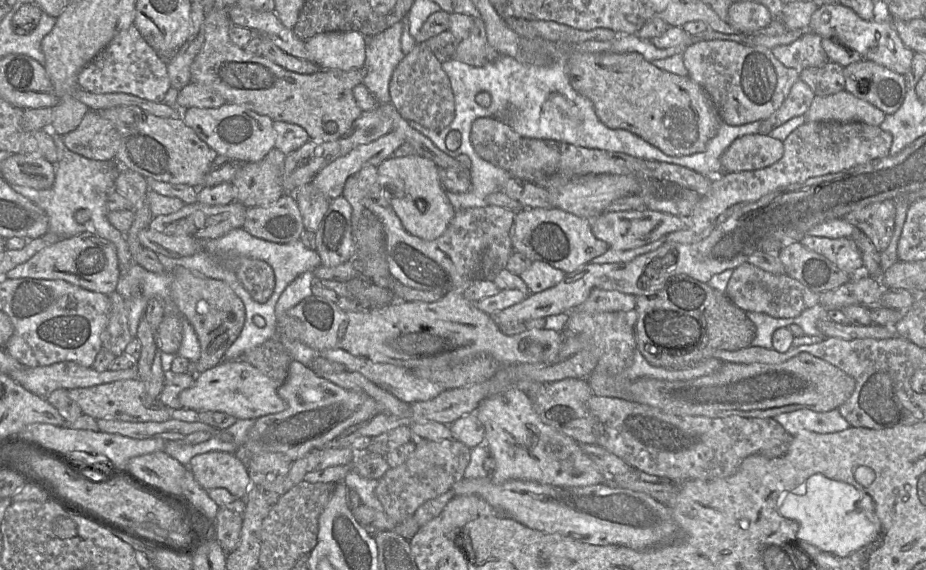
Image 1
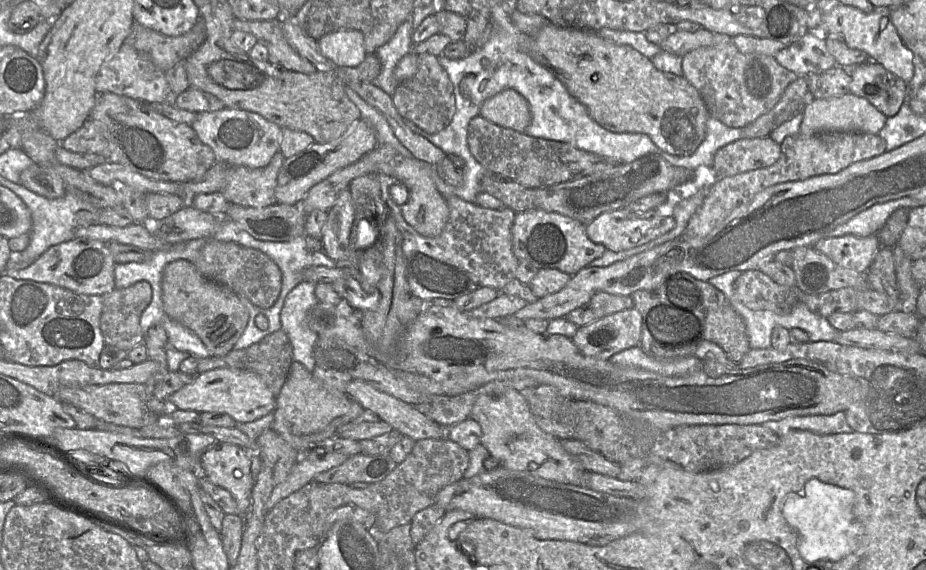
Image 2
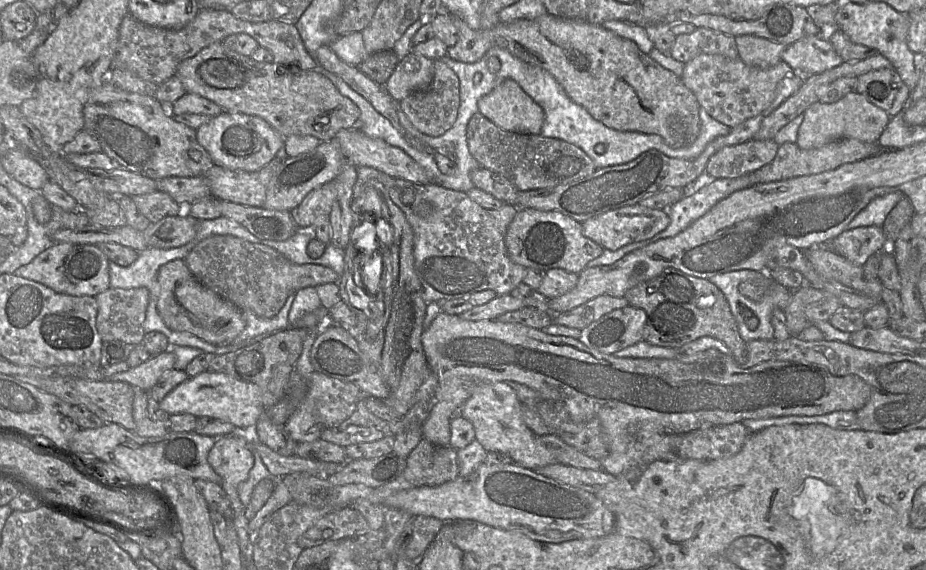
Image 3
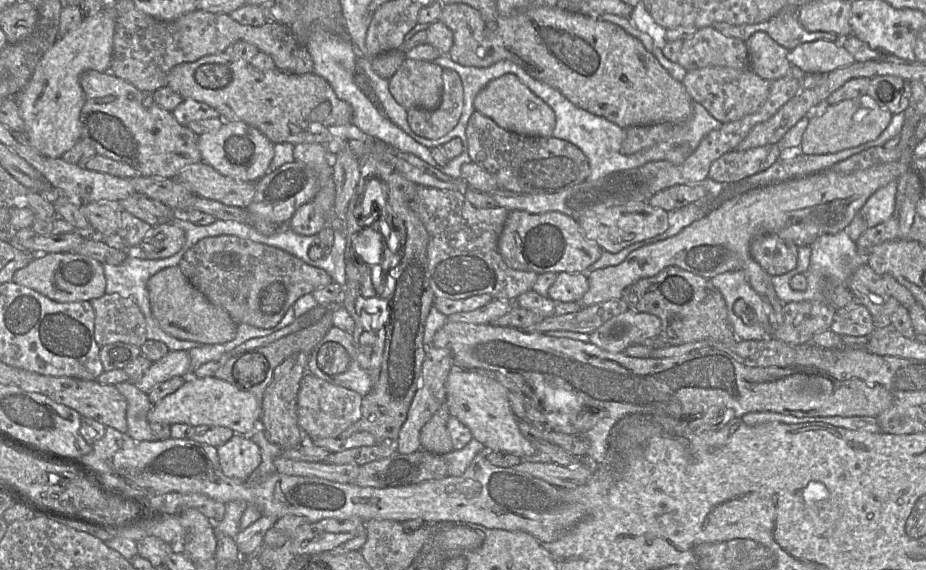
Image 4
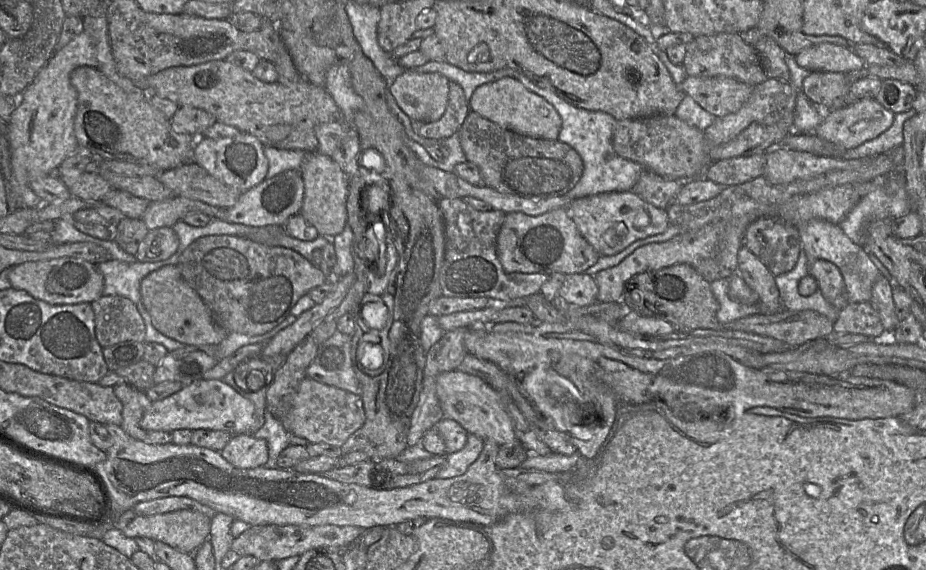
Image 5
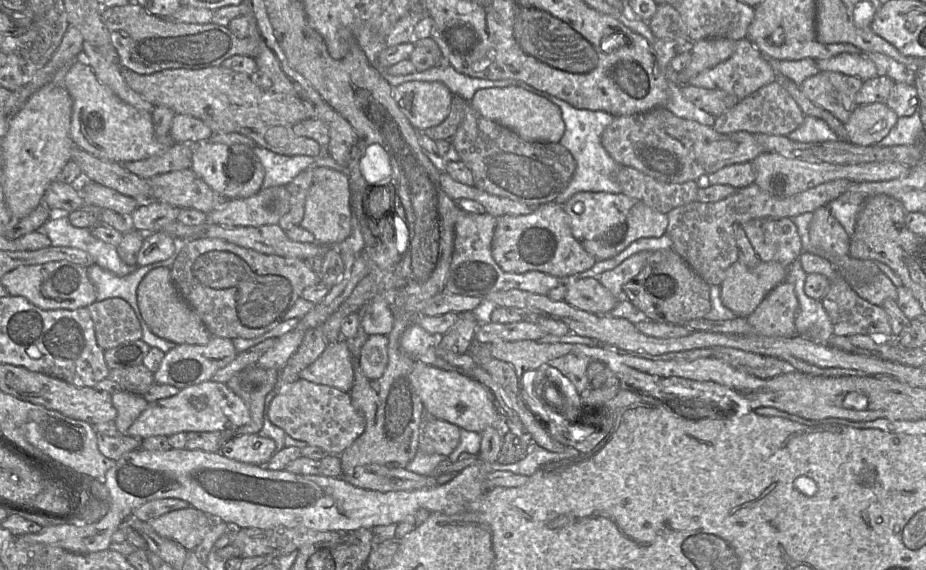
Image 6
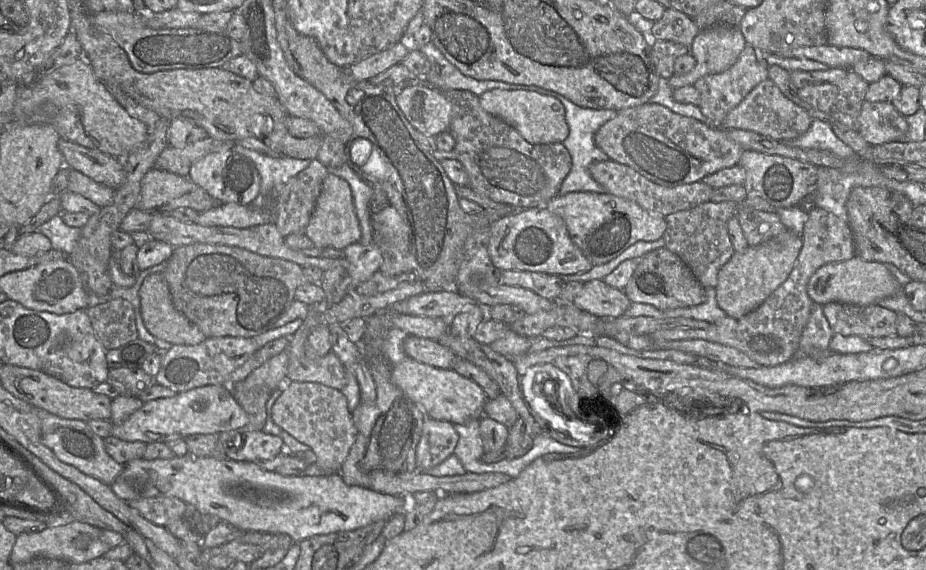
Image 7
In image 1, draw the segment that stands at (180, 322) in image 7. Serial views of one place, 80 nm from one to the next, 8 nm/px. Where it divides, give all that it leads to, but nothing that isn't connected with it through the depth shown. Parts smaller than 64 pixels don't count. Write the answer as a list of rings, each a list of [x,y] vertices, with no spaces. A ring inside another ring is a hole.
[[[184,267],[173,271],[170,294],[180,315],[192,325],[200,342],[201,355],[194,364],[195,373],[215,367],[243,329],[245,306],[242,301],[226,281]]]

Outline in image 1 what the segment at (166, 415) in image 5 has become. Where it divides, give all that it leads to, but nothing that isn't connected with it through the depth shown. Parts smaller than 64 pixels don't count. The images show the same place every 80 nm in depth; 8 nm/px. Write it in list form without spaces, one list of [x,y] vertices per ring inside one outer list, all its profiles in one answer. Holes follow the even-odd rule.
[[[241,360],[222,361],[194,377],[193,384],[179,394],[182,408],[197,412],[223,412],[238,420],[257,419],[286,408],[277,388],[260,370]]]

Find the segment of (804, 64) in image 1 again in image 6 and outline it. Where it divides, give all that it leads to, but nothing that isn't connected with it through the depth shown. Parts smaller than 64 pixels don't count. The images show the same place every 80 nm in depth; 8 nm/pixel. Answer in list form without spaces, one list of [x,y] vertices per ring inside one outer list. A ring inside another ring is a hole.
[[[840,53],[828,59],[814,60],[820,71],[839,72],[863,81],[878,76],[876,65],[867,55]]]

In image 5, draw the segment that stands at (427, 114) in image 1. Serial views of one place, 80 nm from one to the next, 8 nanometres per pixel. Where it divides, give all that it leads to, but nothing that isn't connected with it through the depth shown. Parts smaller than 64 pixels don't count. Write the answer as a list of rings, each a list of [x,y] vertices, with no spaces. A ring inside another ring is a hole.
[[[450,81],[448,104],[443,116],[430,123],[411,120],[412,128],[422,137],[444,140],[459,131],[469,111],[463,89],[459,84]]]

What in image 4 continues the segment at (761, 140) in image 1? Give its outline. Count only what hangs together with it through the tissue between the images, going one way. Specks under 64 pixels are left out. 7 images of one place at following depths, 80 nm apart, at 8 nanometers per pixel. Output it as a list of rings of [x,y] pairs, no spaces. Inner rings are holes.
[[[765,145],[729,151],[711,164],[708,177],[722,184],[740,181],[769,168],[779,158],[781,150],[777,145]]]

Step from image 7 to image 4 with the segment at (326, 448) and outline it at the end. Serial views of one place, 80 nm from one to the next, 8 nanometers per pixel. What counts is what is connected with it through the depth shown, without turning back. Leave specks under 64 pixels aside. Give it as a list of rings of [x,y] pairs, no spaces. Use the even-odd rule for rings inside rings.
[[[307,372],[300,383],[297,397],[298,426],[306,438],[339,437],[360,419],[362,399],[363,396],[356,391],[332,384]]]

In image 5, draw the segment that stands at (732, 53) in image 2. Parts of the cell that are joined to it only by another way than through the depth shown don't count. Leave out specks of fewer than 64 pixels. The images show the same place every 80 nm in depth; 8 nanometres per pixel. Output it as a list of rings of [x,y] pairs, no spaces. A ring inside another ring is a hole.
[[[687,76],[680,87],[702,108],[716,117],[737,112],[754,90],[754,86],[725,76]]]

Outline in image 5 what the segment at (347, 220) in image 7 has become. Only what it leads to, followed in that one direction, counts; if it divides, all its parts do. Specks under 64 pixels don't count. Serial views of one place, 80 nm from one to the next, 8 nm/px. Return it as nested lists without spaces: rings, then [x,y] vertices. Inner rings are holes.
[[[318,151],[307,153],[300,170],[305,187],[300,213],[317,229],[319,235],[332,239],[340,234],[347,224],[348,178],[330,156]]]

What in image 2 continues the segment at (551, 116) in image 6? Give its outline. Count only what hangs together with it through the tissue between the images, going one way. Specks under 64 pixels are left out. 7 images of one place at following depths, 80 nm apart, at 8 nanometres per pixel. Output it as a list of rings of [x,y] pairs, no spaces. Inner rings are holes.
[[[514,89],[503,90],[485,100],[480,107],[480,115],[498,126],[522,133],[531,123],[529,104]]]

